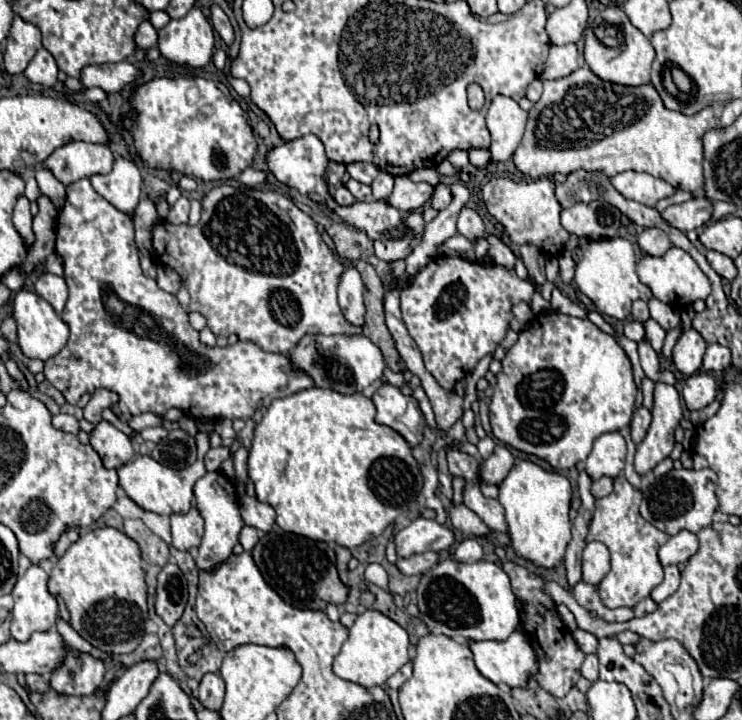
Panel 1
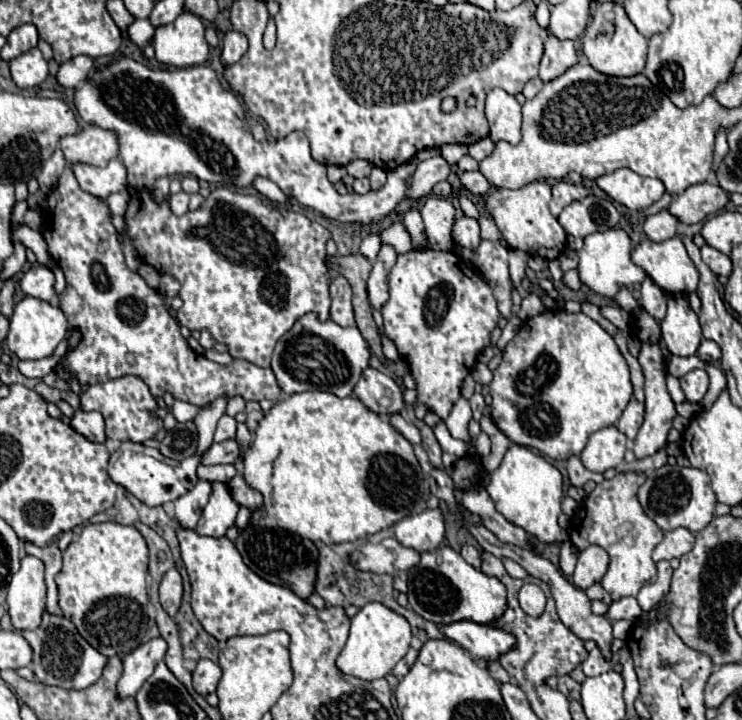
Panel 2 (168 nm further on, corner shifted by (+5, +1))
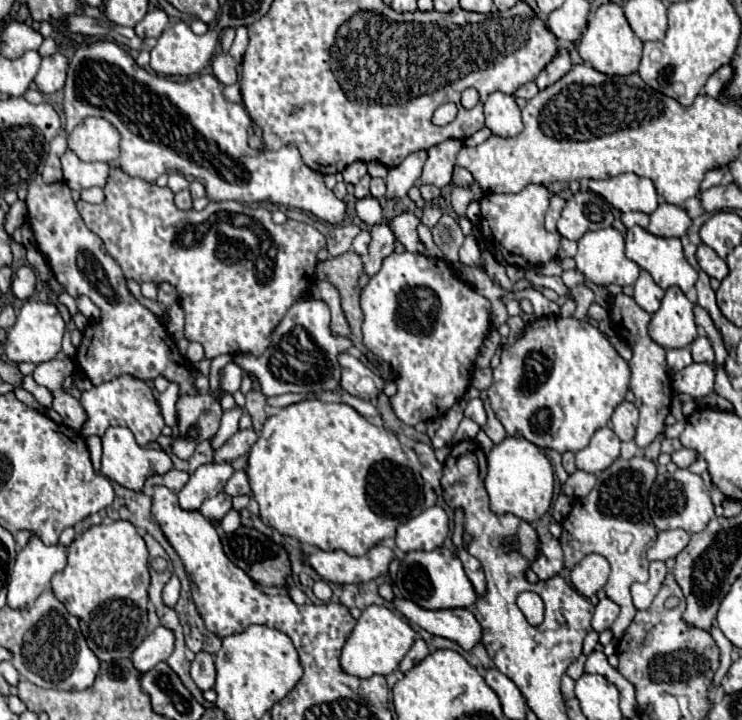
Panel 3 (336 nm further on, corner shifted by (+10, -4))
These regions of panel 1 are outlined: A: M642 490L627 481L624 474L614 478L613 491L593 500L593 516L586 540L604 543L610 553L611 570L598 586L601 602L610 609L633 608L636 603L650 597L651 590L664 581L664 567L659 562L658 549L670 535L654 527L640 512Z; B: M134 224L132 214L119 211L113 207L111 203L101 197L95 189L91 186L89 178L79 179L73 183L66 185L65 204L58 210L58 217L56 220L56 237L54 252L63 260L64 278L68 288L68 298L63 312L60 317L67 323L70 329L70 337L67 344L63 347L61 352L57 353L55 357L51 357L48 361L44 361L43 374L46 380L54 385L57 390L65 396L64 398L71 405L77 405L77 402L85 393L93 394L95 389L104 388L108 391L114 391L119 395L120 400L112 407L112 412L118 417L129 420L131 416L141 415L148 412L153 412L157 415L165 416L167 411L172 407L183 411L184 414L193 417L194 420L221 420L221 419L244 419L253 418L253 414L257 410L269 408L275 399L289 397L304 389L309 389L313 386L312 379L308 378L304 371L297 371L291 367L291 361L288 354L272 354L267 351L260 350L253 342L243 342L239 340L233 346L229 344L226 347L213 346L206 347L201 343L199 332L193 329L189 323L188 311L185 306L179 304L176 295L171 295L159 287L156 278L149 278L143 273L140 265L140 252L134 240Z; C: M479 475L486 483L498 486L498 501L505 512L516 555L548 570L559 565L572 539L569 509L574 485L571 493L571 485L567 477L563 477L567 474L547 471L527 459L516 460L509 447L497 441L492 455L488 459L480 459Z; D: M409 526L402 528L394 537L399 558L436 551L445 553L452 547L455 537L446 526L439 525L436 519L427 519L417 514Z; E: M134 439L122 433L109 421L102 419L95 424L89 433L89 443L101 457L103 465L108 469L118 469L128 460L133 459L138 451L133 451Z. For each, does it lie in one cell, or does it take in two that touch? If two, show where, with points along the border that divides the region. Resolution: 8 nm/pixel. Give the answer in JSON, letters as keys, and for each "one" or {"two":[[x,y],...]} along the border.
{"A":"one","B":"one","C":{"two":[[516,460],[507,473],[498,485]]},"D":"one","E":"one"}

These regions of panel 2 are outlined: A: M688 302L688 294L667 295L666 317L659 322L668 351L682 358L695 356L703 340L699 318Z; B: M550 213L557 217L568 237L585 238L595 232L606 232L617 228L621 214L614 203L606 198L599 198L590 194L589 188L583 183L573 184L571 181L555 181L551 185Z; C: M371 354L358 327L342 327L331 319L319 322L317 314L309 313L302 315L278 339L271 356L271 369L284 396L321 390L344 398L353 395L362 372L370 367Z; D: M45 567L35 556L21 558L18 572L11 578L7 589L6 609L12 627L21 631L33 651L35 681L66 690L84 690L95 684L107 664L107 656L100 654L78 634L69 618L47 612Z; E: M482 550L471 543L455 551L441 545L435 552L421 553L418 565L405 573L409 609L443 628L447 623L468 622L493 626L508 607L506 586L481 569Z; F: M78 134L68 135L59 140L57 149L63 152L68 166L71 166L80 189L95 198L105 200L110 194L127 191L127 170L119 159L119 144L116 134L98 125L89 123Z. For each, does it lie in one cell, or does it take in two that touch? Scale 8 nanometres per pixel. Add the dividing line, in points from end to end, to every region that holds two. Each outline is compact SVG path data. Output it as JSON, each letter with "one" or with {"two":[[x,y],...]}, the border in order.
{"A":"one","B":{"two":[[589,195],[572,201],[556,216]]},"C":"one","D":{"two":[[46,611],[36,627],[21,631]]},"E":{"two":[[459,551],[469,563],[480,569]]},"F":{"two":[[118,158],[114,157],[105,166],[80,162],[70,165]]}}

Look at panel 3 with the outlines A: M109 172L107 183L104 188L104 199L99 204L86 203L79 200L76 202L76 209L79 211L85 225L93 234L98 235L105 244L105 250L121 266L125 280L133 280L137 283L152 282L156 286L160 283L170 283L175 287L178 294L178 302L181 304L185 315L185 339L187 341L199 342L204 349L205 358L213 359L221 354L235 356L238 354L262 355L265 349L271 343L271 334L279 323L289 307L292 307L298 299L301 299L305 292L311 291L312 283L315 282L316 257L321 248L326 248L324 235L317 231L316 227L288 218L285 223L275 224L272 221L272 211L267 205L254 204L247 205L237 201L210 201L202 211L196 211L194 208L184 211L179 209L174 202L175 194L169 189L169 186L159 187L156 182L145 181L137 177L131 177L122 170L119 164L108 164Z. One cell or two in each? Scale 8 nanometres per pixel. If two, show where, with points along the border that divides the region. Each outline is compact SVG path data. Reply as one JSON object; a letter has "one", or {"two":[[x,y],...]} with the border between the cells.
{"A":"one"}

